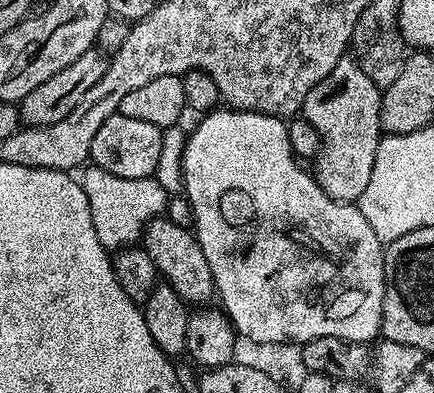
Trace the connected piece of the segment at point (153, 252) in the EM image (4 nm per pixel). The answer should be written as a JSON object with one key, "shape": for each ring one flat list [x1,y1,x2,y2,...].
{"shape":[[152,218,143,228,141,246,145,253,149,253,162,282,171,287,173,293,177,293,177,297,181,297,183,304,195,309,202,308,210,304,217,295,209,261,205,261,205,253,201,253,201,245,196,241,195,232,190,226,182,227,171,219,163,218]]}

